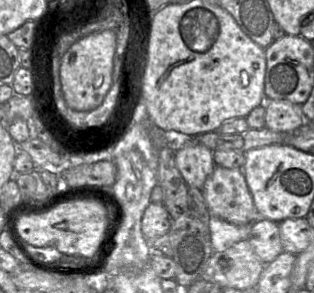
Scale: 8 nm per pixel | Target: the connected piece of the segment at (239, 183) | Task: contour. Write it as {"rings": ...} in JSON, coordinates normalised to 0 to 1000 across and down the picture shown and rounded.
{"rings":[[[685,567],[643,662],[669,737],[752,768],[803,765],[825,744],[771,577]]]}

